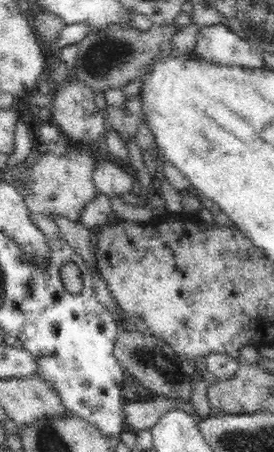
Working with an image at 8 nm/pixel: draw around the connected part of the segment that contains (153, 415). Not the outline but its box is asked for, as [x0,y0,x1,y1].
[122,395,200,430]

